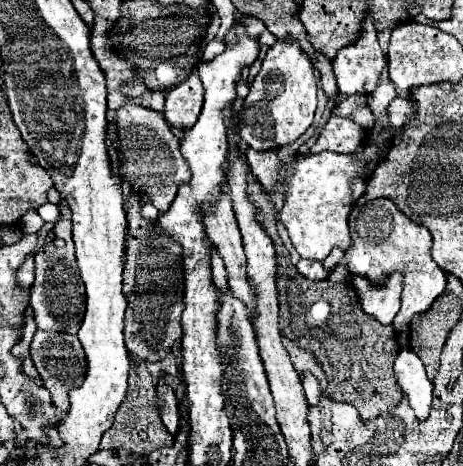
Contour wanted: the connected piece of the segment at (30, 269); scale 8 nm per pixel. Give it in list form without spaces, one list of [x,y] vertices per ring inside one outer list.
[[[29,258],[29,260],[19,268],[17,278],[19,278],[21,288],[25,288],[25,290],[31,288],[31,284],[33,284],[33,280],[35,280],[35,262],[33,262],[33,258]]]

